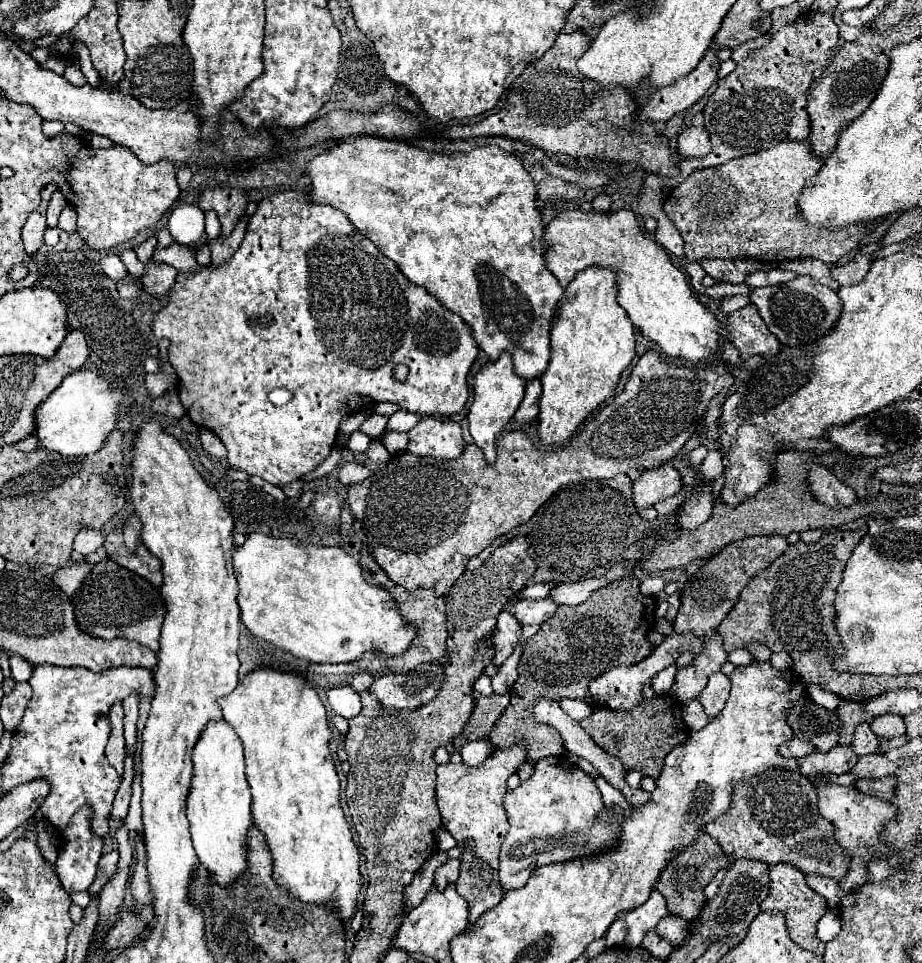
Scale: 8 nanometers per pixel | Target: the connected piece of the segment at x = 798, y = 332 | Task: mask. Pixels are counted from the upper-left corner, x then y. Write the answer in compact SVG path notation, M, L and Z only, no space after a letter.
M797 276L789 280L787 284L767 286L767 288L755 288L749 294L749 300L757 306L761 318L769 326L769 330L777 336L777 340L785 346L803 346L807 342L813 342L815 338L821 338L827 334L827 330L835 324L841 312L839 296L829 290L827 286L819 284L811 276Z

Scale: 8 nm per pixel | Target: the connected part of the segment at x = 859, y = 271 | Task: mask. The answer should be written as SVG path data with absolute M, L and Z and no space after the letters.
M855 254L853 260L849 260L845 266L833 266L833 278L841 286L857 284L865 278L869 266L871 266L871 256L869 254Z

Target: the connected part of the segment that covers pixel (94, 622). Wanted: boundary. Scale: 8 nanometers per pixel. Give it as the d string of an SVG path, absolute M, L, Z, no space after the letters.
M109 558L95 564L91 574L87 574L79 594L73 598L77 622L83 632L97 636L97 638L127 638L141 642L151 650L159 650L159 636L161 626L167 614L165 598L161 590L155 588L145 578L137 576L135 572L121 568L119 564L111 562Z

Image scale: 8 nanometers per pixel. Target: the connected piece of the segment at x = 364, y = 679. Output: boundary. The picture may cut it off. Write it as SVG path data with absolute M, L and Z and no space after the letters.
M367 673L356 674L353 677L351 686L355 688L355 691L358 694L361 694L363 691L369 689L373 681L374 678L370 674Z

